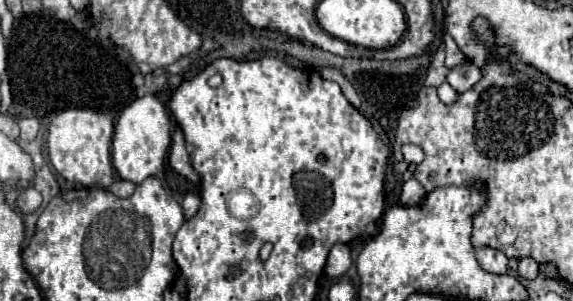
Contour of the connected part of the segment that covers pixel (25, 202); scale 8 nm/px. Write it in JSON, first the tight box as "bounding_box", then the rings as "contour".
{"bounding_box":[16,188,42,214],"contour":[[[26,188],[16,200],[18,212],[22,212],[22,214],[30,214],[30,212],[38,210],[40,204],[42,204],[42,196],[40,196],[40,192],[36,188]]]}

